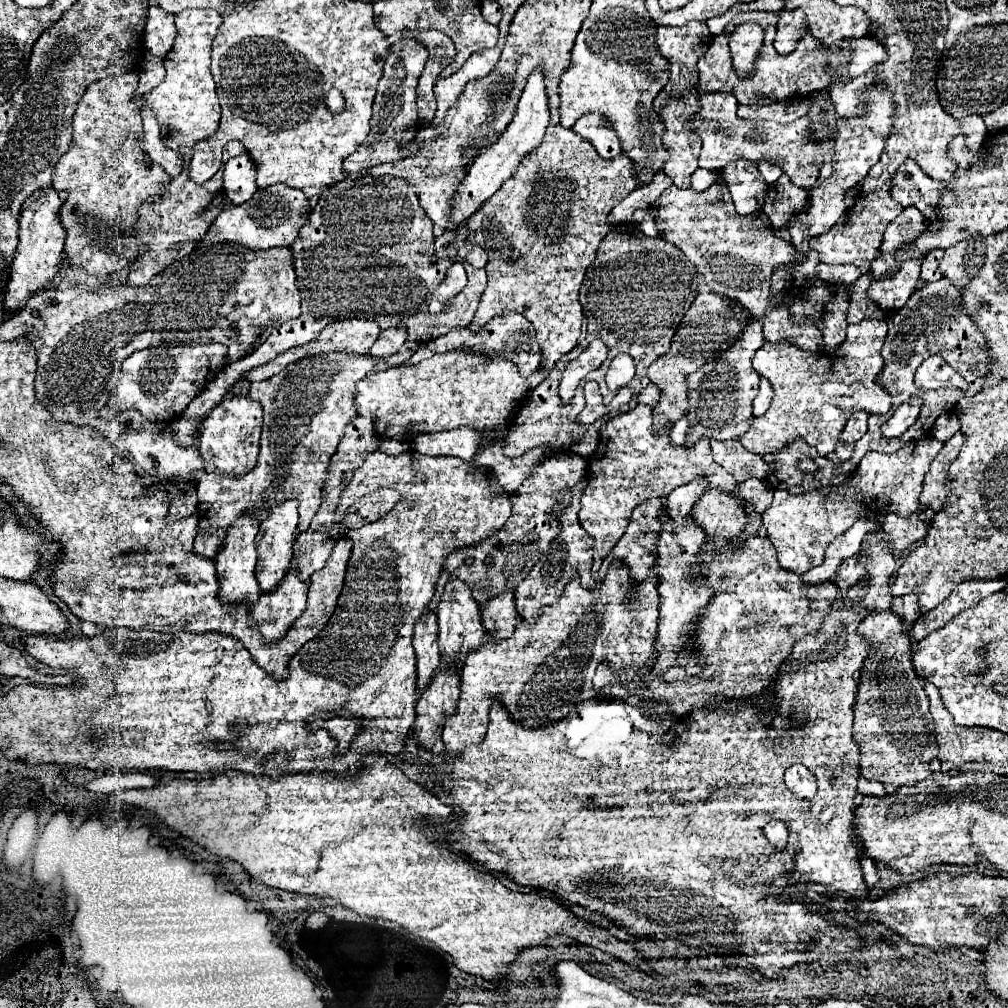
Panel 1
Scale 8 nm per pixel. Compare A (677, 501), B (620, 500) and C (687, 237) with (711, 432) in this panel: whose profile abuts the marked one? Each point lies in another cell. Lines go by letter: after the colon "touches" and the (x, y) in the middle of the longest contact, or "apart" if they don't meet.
A: apart
B: touches (698, 438)
C: touches (761, 327)

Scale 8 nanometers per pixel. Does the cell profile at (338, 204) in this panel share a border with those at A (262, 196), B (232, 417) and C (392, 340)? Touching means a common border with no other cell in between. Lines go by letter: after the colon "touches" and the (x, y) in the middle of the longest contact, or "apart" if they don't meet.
A: touches (302, 226)
B: touches (207, 414)
C: touches (398, 325)

